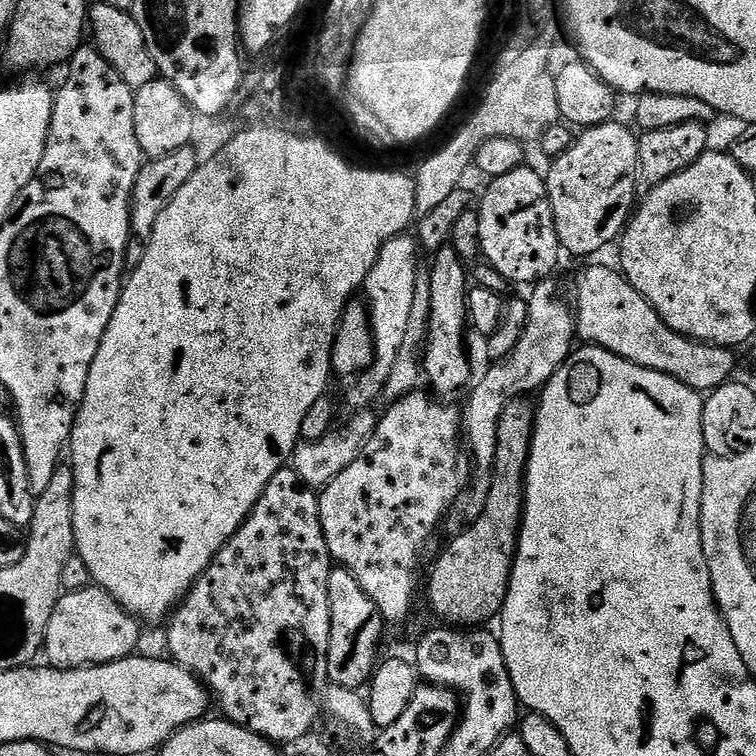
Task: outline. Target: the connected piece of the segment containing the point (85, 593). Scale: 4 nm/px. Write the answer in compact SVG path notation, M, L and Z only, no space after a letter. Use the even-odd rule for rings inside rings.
M83 588L77 592L64 592L50 614L50 626L46 626L43 655L53 668L86 668L97 664L109 664L133 655L140 644L141 621L131 616L105 588Z

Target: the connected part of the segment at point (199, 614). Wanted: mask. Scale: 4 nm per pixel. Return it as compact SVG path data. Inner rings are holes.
M285 466L270 478L262 498L254 506L248 516L247 522L238 529L234 538L226 542L226 546L218 552L210 562L204 573L192 584L188 595L176 605L167 621L168 627L168 652L172 663L180 664L187 672L192 672L204 681L209 693L220 703L220 708L225 717L232 723L248 728L254 734L271 740L277 746L295 745L296 740L313 731L317 727L316 719L325 711L325 696L330 685L328 679L328 651L330 650L330 574L334 567L332 555L328 552L326 538L322 534L320 521L320 498L313 489L298 478L298 474L290 466Z

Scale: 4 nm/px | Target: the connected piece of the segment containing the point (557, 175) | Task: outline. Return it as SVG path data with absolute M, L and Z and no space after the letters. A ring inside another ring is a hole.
M609 122L593 128L585 128L575 137L569 152L555 157L546 171L546 183L550 206L554 210L554 222L558 230L561 249L572 256L592 256L603 250L607 244L615 245L630 223L630 217L638 204L636 184L640 175L638 162L637 133L624 124Z

